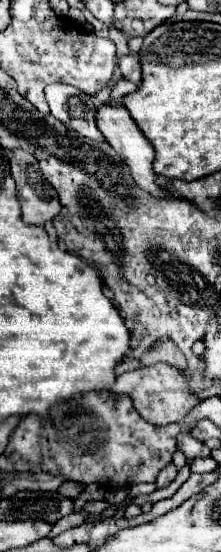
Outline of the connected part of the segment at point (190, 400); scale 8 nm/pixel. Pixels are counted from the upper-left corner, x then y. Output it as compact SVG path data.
M164 362L120 374L116 378L116 384L112 386L112 392L130 396L136 412L146 422L156 424L156 426L166 426L170 422L182 422L202 402L194 392L188 390L186 374L170 364L164 364Z

